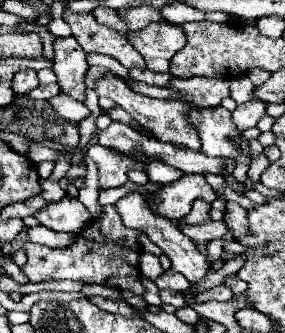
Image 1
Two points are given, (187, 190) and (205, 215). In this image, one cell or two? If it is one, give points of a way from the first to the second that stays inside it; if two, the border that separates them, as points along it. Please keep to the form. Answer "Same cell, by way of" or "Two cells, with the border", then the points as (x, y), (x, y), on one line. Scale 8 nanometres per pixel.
Two cells, with the border (180, 223), (191, 212), (195, 200), (203, 199), (205, 202), (212, 203)

